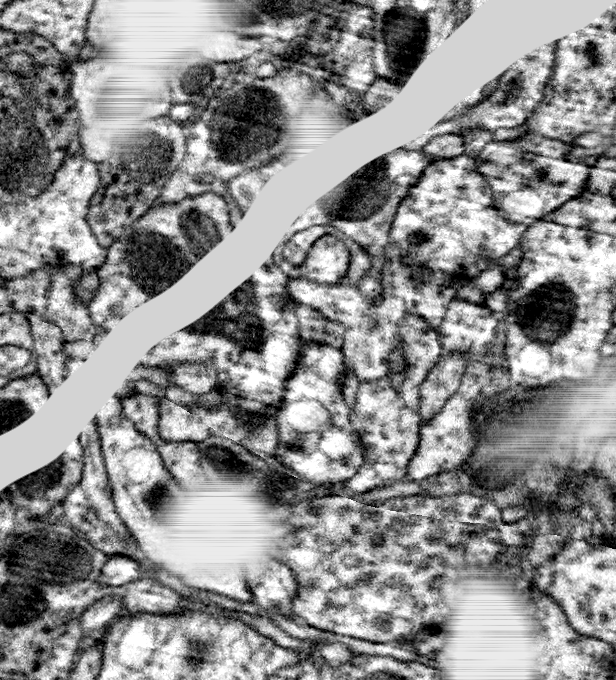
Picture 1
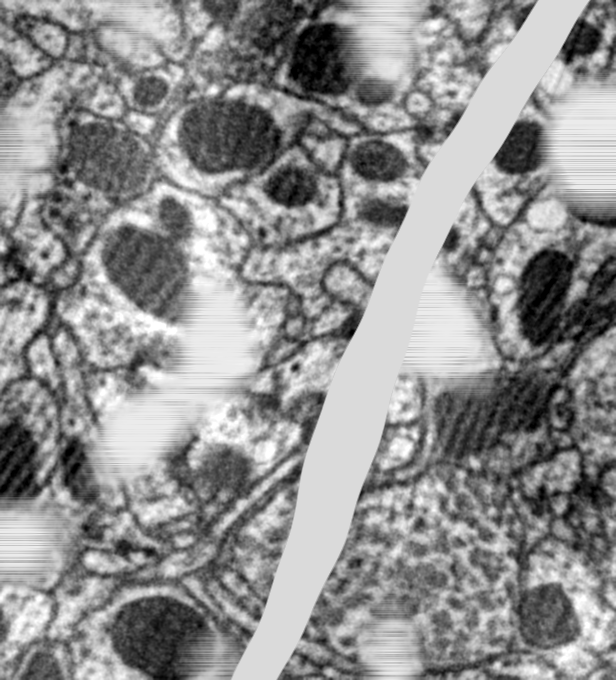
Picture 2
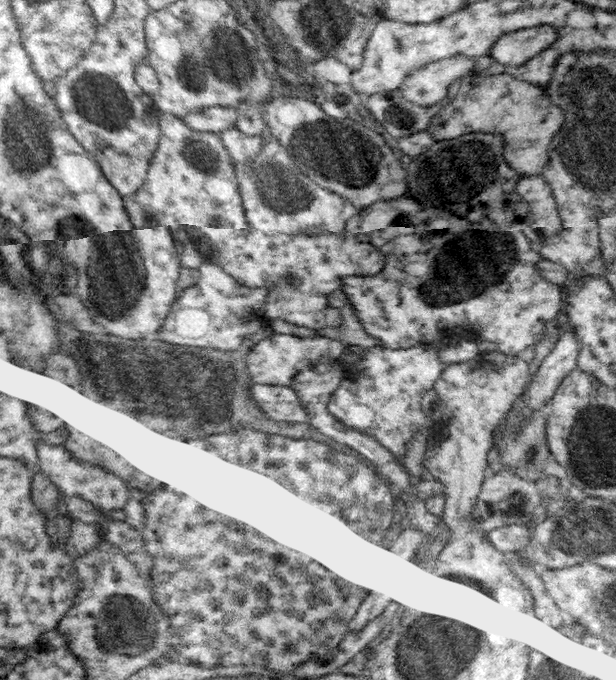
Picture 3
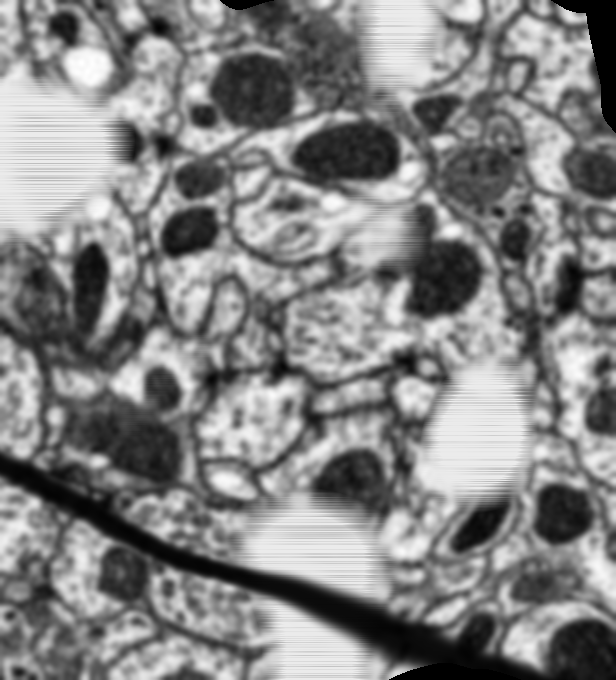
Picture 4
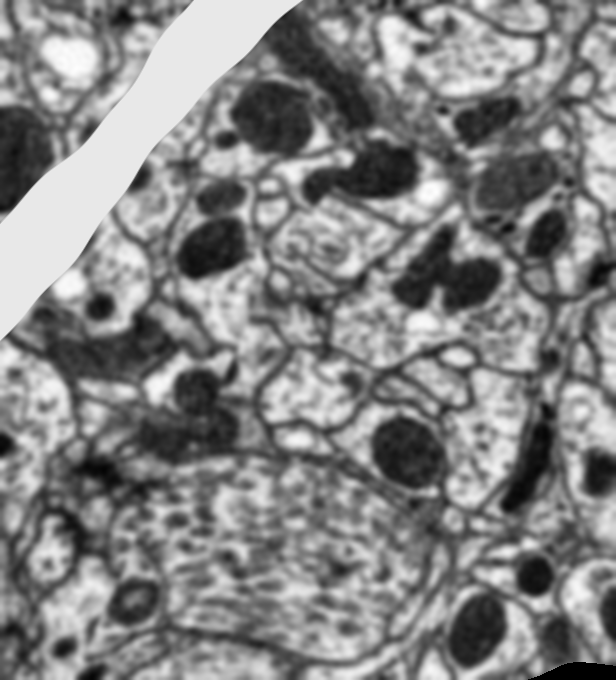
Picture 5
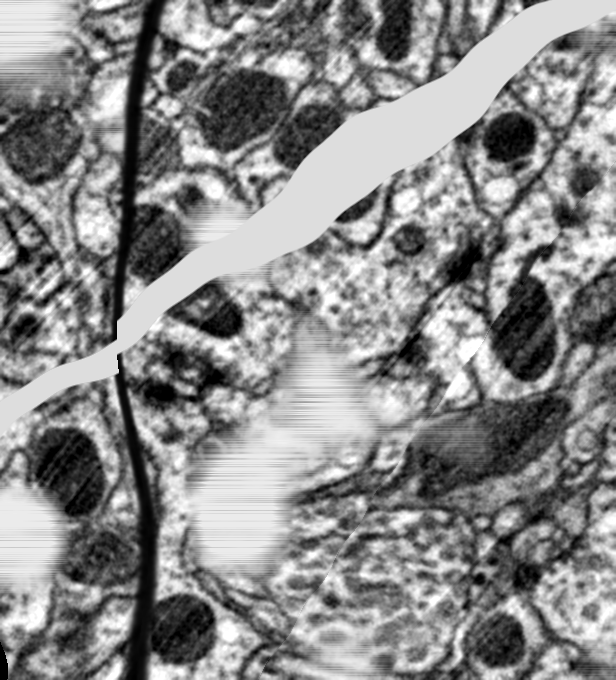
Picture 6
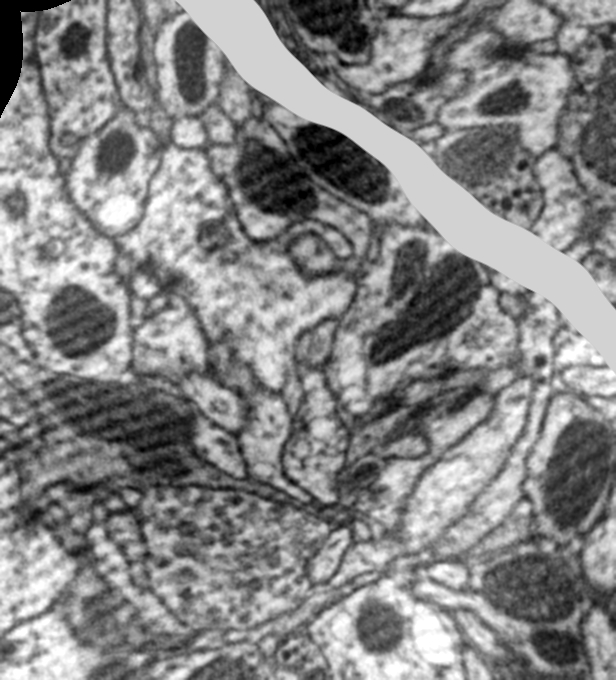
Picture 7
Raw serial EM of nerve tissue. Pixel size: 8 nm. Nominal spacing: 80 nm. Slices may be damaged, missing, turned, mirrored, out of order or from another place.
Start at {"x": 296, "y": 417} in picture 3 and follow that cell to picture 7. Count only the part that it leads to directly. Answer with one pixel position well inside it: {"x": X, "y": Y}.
{"x": 218, "y": 447}

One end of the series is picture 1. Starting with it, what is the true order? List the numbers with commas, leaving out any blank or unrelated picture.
1, 7, 6, 3, 2, 4, 5

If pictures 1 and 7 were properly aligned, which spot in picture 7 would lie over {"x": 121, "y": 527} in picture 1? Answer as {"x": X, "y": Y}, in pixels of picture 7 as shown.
{"x": 458, "y": 532}

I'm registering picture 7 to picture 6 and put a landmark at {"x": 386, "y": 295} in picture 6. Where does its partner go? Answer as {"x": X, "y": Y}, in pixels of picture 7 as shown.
{"x": 241, "y": 295}

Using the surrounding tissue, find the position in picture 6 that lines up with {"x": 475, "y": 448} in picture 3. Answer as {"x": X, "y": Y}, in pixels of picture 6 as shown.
{"x": 162, "y": 483}

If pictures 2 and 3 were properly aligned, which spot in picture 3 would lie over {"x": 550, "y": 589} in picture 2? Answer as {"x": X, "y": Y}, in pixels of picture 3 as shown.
{"x": 120, "y": 597}

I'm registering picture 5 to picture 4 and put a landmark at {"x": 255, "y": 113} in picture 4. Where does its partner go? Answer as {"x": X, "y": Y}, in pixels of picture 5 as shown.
{"x": 272, "y": 137}

